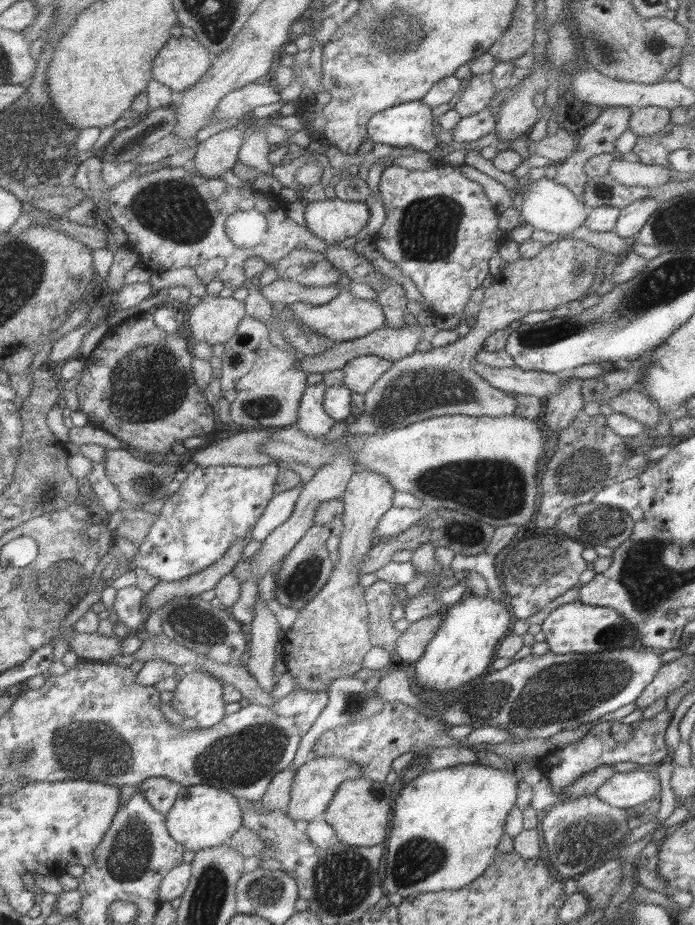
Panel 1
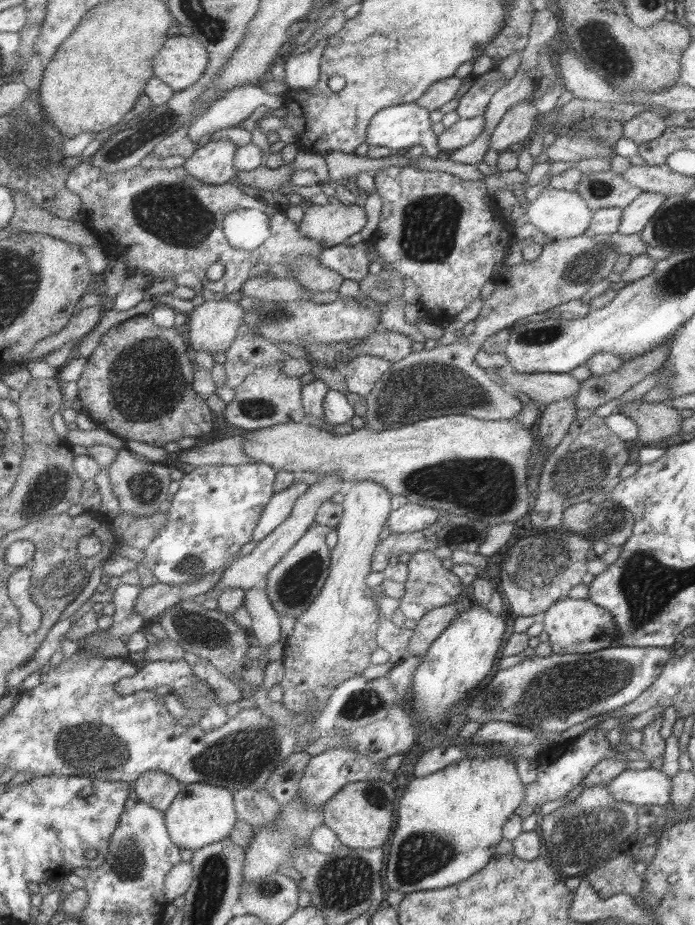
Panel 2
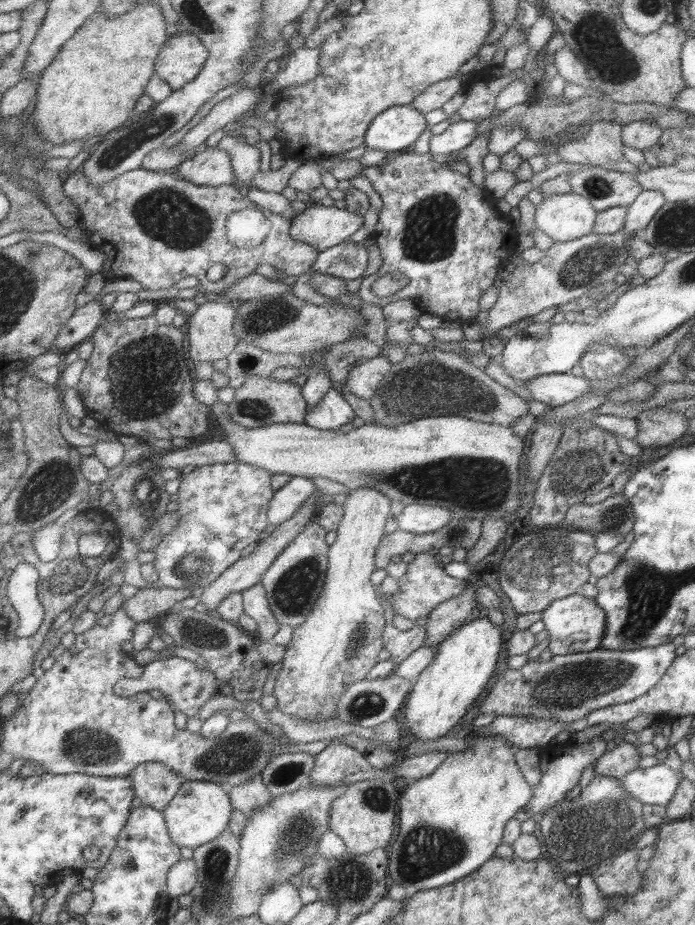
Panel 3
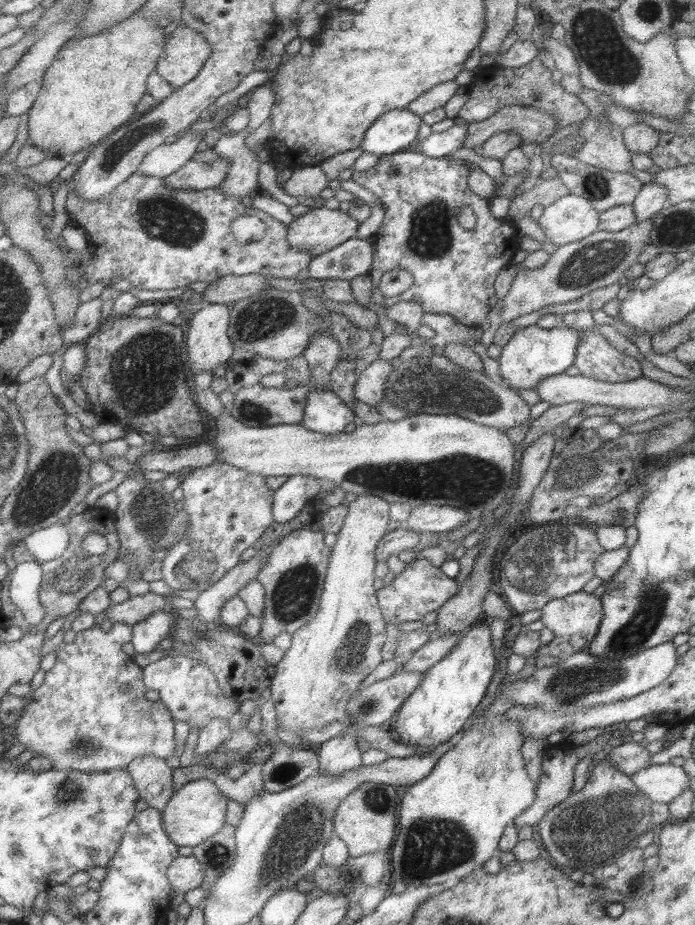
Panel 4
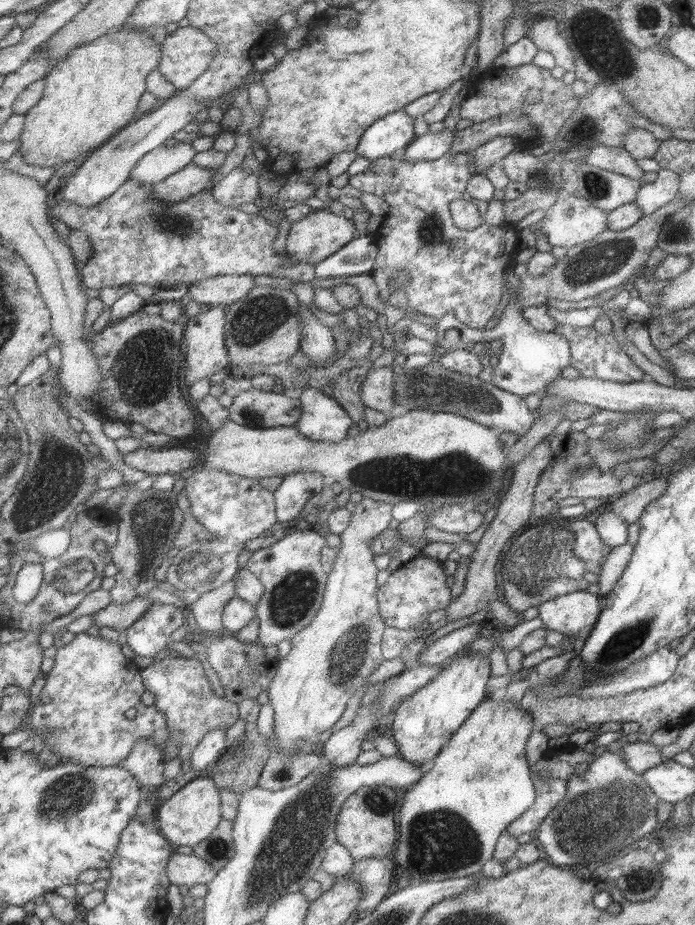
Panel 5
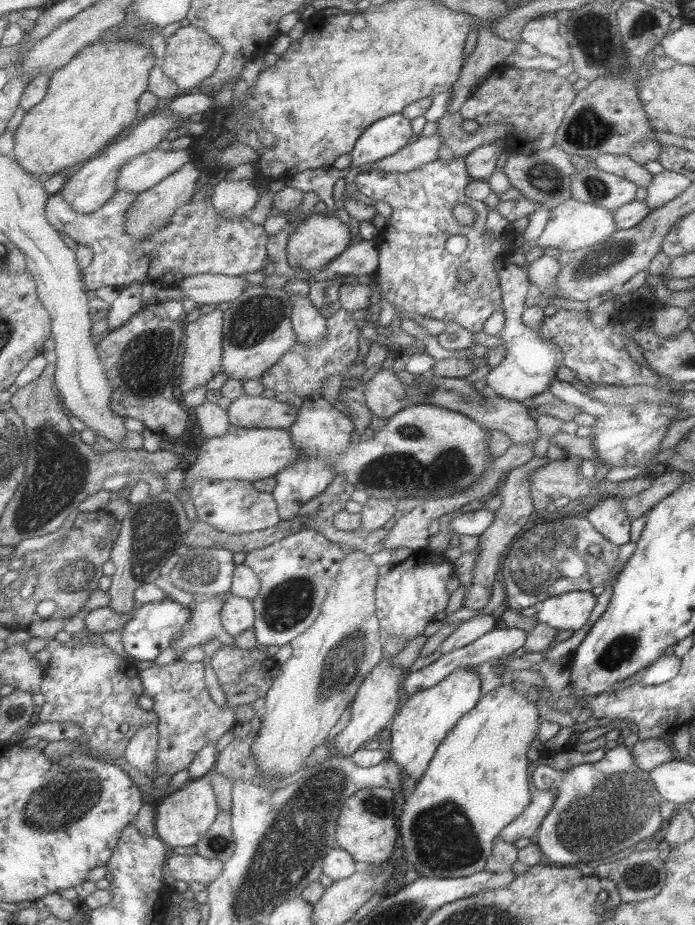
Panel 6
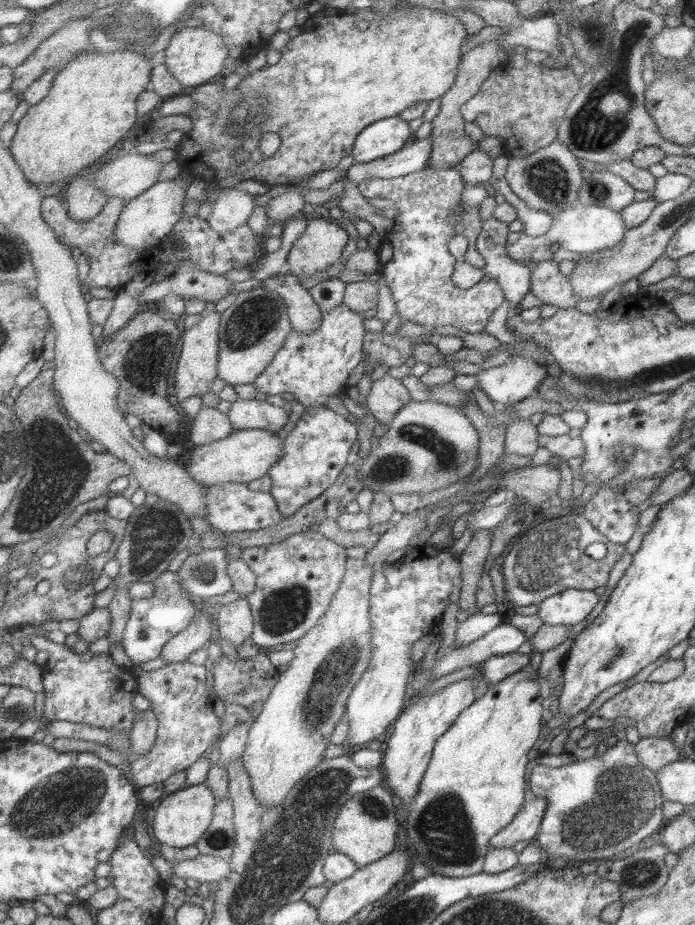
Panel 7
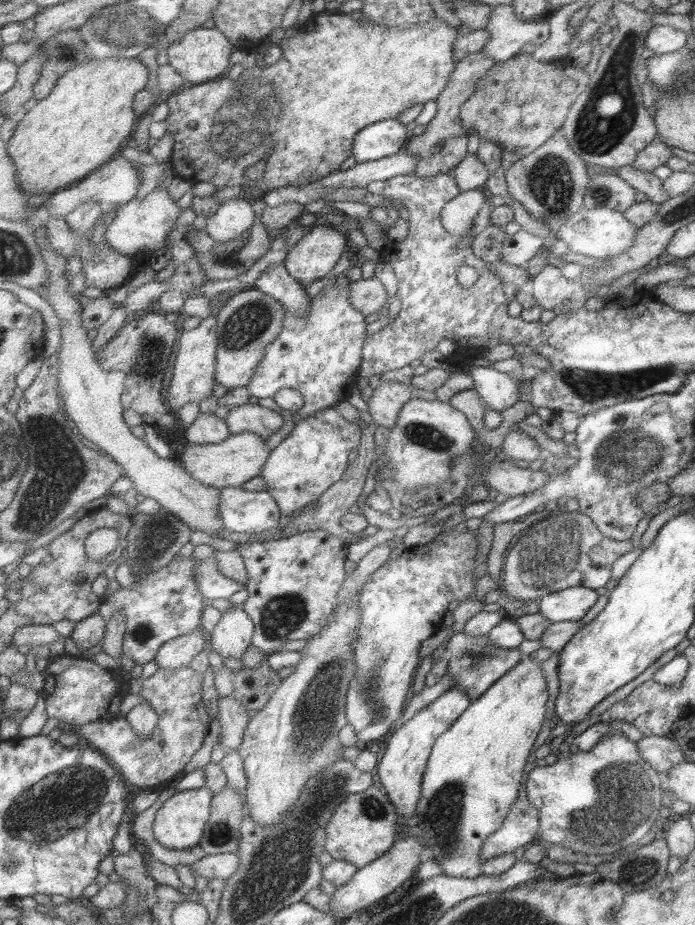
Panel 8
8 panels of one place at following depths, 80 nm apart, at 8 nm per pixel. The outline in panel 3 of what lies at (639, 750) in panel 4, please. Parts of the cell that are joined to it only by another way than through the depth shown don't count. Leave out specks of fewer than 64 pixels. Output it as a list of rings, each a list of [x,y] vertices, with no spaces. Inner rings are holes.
[[[622,741],[612,749],[605,749],[604,753],[594,761],[594,776],[605,775],[621,779],[631,769],[639,767],[640,757],[637,745]]]

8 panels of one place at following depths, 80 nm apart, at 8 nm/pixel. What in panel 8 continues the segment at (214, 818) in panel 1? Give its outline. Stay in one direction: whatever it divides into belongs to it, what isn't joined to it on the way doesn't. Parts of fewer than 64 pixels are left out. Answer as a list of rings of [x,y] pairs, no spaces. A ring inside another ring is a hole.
[[[195,788],[174,793],[156,811],[152,822],[152,836],[163,847],[183,850],[197,846],[210,813],[212,792],[205,788]]]

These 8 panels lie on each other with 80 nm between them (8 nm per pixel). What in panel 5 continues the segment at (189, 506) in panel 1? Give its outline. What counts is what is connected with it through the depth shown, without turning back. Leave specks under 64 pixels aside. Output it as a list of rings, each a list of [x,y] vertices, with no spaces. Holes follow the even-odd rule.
[[[203,468],[186,479],[184,489],[193,518],[209,532],[211,539],[209,543],[195,543],[181,548],[171,558],[165,582],[177,591],[188,589],[201,595],[231,580],[241,568],[236,558],[244,543],[275,524],[274,496],[259,486],[257,478],[227,475],[223,471]]]

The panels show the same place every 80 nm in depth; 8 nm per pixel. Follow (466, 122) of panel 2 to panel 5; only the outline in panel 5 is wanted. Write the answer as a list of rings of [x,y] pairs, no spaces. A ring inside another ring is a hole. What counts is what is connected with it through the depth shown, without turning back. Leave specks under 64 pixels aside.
[[[452,130],[437,132],[427,131],[414,139],[397,155],[402,160],[437,160],[443,153],[448,152],[452,141]]]

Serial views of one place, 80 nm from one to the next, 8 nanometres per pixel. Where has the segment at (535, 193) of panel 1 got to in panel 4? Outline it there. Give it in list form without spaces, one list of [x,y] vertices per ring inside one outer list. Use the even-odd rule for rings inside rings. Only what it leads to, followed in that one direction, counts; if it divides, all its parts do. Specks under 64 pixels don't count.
[[[567,194],[545,206],[536,221],[542,229],[545,239],[553,245],[562,245],[583,240],[593,234],[598,229],[599,215],[600,212],[591,206],[589,200]]]

